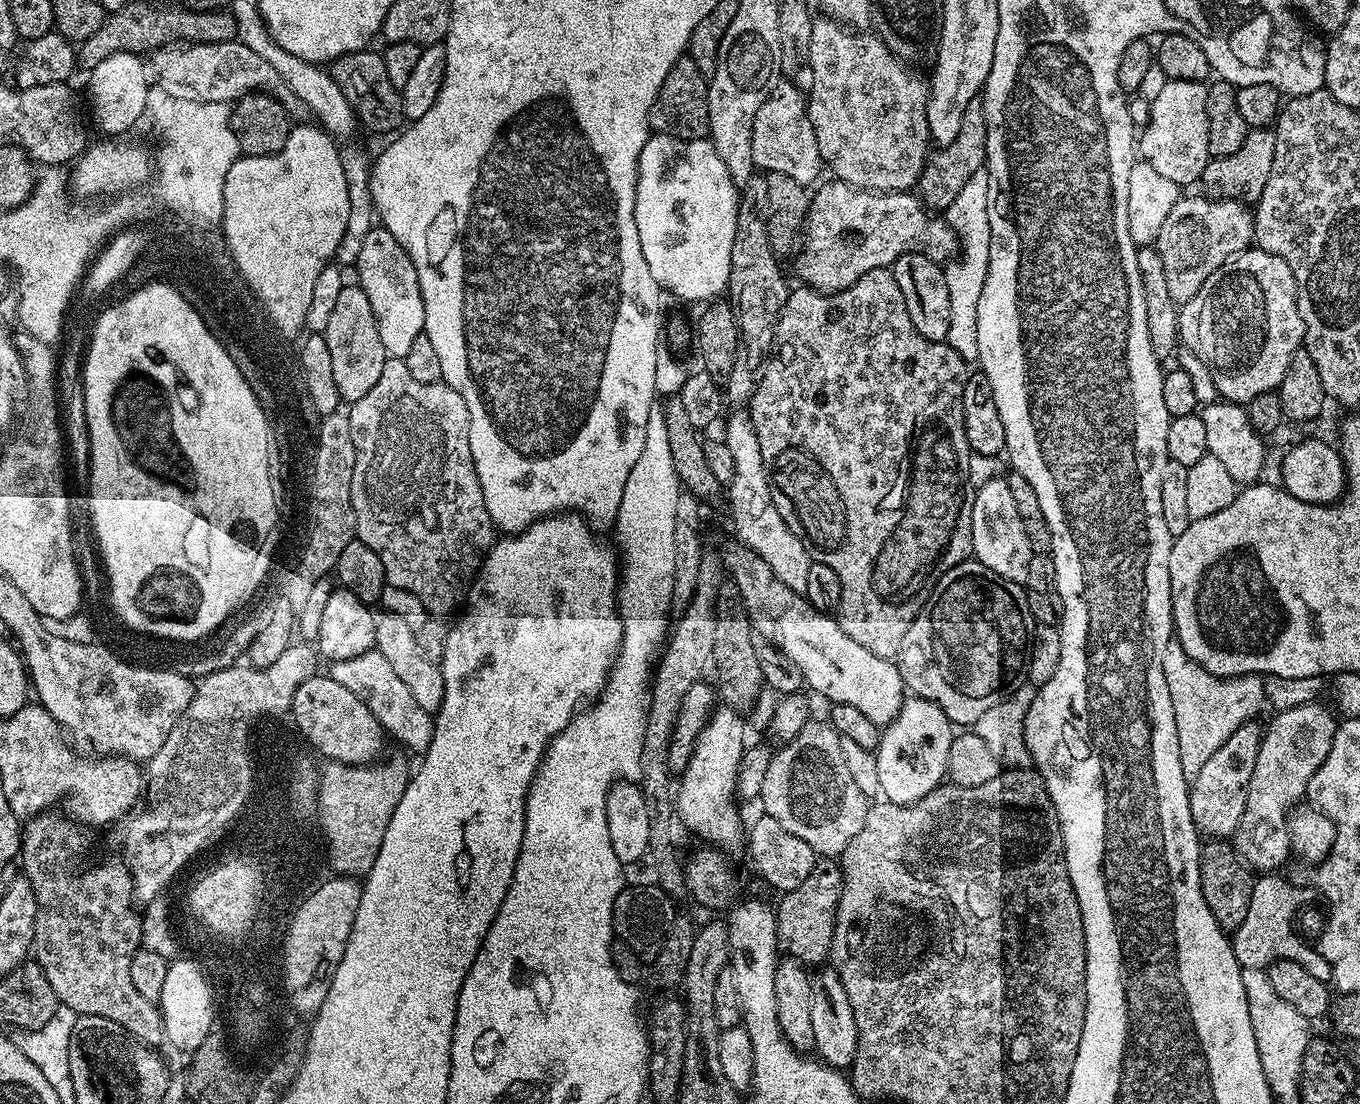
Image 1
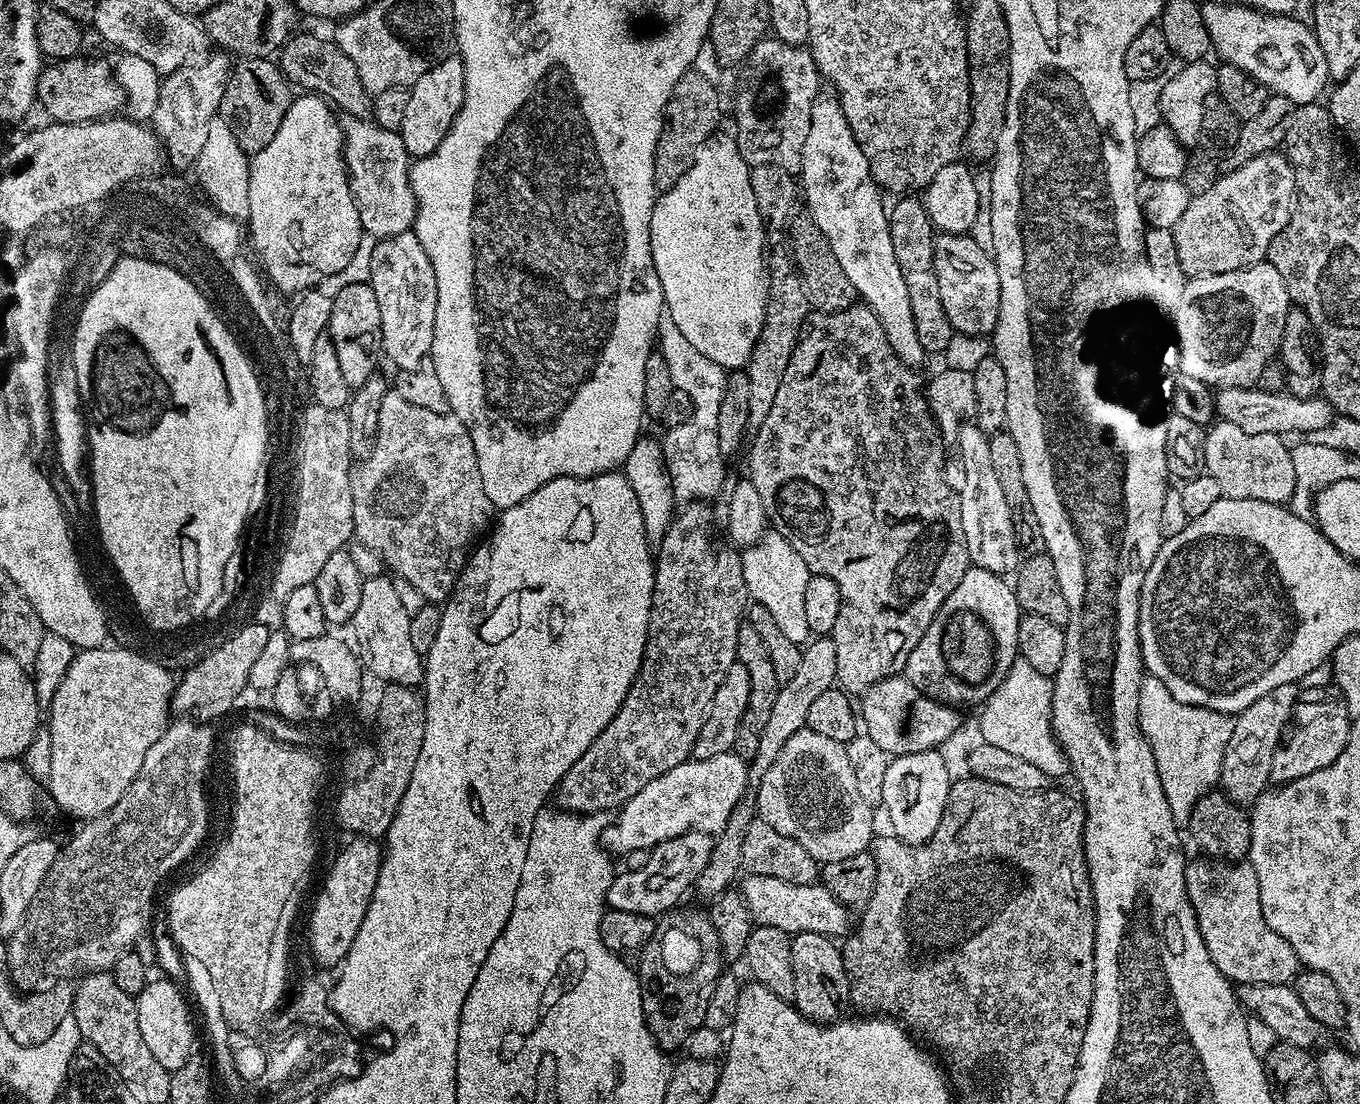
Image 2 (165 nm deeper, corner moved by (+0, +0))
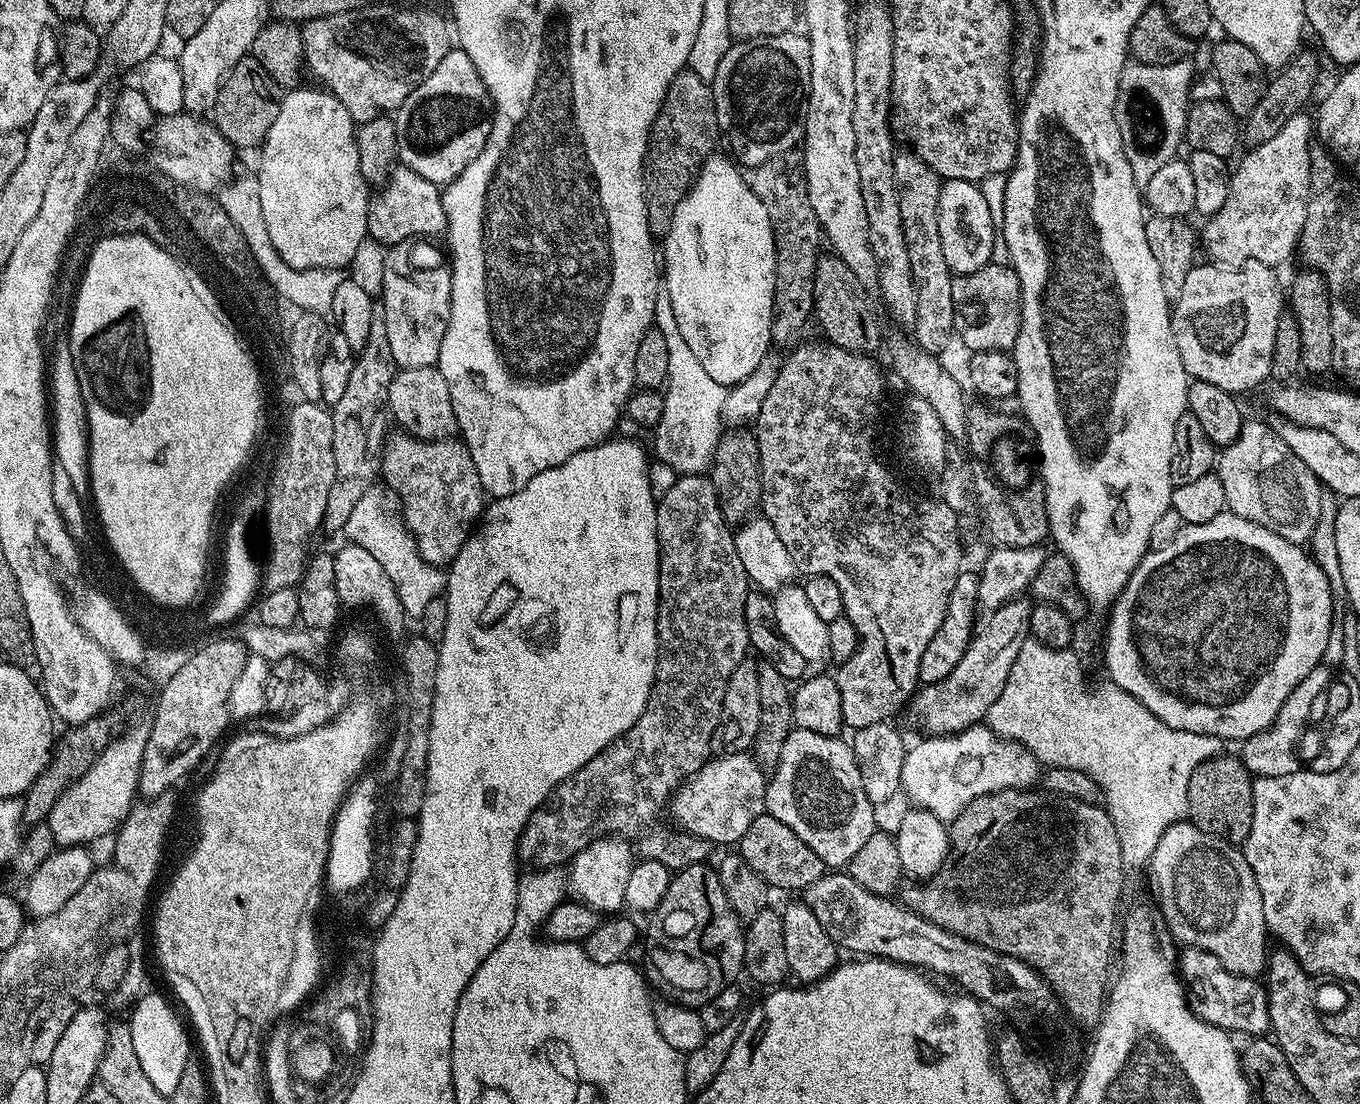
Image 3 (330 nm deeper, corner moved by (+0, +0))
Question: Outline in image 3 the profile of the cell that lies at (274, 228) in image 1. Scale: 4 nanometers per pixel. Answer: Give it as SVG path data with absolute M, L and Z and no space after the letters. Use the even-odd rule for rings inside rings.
M293 87L289 96L281 99L278 118L274 118L274 126L270 126L270 134L259 153L262 218L266 218L270 242L274 242L274 250L282 254L286 266L294 266L297 272L307 268L344 270L349 267L364 236L368 235L370 187L359 170L357 125L346 106L342 106L331 92L319 87L300 87Z

